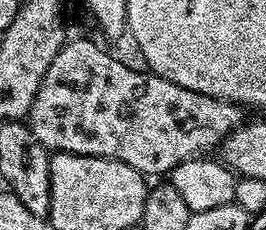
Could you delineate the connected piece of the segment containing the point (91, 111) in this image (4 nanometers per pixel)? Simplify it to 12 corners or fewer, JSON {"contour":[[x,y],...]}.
{"contour":[[65,41],[26,119],[145,176],[215,151],[235,102]]}

